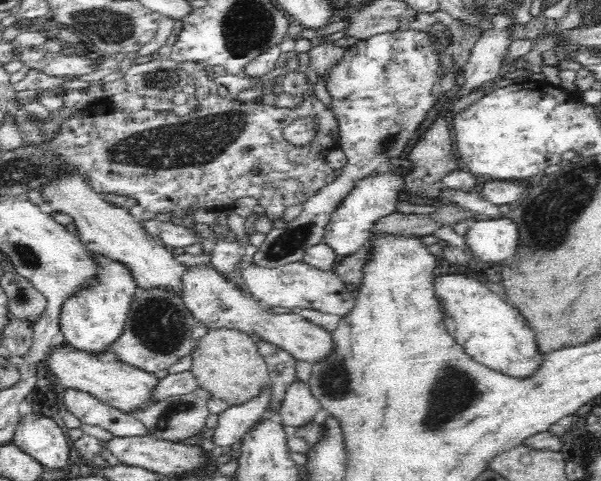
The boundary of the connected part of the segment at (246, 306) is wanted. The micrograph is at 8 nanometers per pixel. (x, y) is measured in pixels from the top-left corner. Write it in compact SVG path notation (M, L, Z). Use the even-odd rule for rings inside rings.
M212 266L187 267L181 275L181 298L198 321L212 329L236 329L256 341L265 341L293 355L296 359L314 363L326 357L332 349L331 332L304 319L296 313L274 313L270 306L256 299L248 291L238 288L234 281Z

